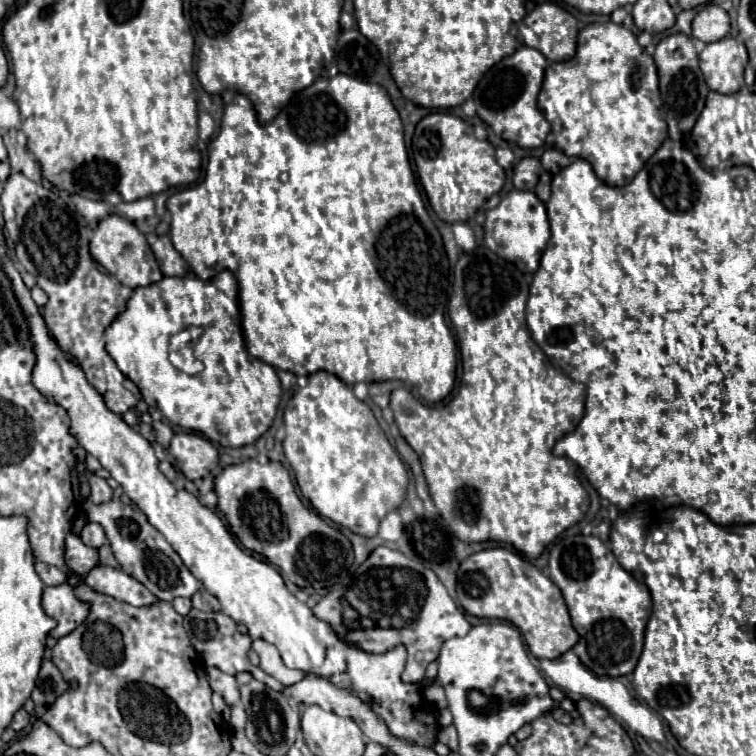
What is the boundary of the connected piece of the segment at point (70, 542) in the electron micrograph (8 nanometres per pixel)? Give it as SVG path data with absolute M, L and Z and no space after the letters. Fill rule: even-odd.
M69 535L65 541L65 563L69 565L69 569L85 577L93 567L99 565L99 553L97 549L89 549L87 545L83 545L77 535Z

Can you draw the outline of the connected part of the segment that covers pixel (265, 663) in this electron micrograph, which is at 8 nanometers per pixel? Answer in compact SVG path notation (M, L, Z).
M263 639L253 641L253 649L257 651L257 655L259 655L259 659L261 659L259 667L261 667L265 673L269 673L271 677L275 677L277 681L281 681L283 685L295 685L295 683L299 683L301 679L305 679L305 677L309 675L309 673L299 671L299 669L289 669L289 667L283 663L279 651L277 651L271 643L267 643L267 641L263 641Z

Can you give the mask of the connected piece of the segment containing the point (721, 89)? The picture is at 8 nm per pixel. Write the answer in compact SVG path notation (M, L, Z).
M725 37L707 43L699 53L699 61L709 89L717 93L735 93L743 87L743 69L748 62L748 53L741 41Z

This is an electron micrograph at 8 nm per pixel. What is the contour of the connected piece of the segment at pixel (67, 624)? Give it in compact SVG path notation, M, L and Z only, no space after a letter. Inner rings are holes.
M69 583L57 585L53 589L45 587L43 609L45 609L47 615L51 615L57 621L57 627L51 631L51 635L55 639L61 639L61 637L69 635L75 627L79 627L85 621L85 617L89 613L87 603L77 601L73 597L73 591L71 591Z

